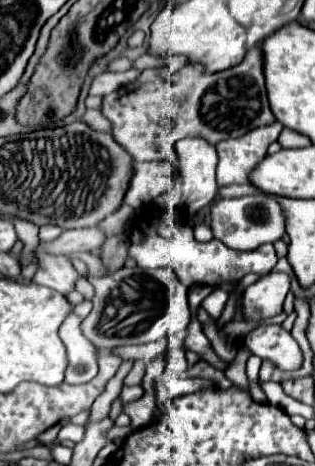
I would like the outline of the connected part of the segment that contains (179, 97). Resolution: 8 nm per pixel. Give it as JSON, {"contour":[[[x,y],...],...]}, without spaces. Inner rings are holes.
{"contour":[[[260,43],[248,51],[244,61],[236,67],[218,73],[204,73],[202,65],[186,65],[170,79],[162,79],[162,71],[154,73],[158,81],[146,85],[146,71],[140,77],[104,97],[100,113],[112,123],[112,137],[120,143],[136,163],[168,161],[176,165],[176,141],[184,137],[202,137],[216,145],[230,137],[240,137],[246,131],[274,121],[266,99],[262,51]]]}

